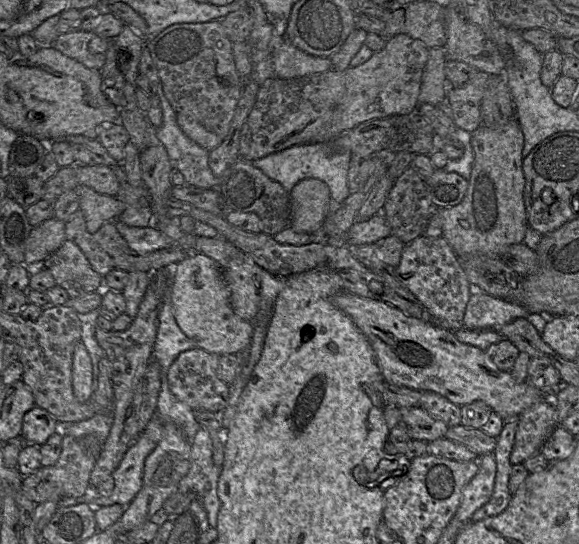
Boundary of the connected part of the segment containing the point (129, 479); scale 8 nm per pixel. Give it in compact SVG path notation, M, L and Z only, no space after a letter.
M153 416L143 433L129 447L124 457L122 458L119 466L112 473L112 477L115 481L115 486L110 496L102 496L97 491L88 491L87 487L85 495L81 497L62 497L58 501L58 508L77 505L80 503L87 503L91 506L93 511L96 511L101 506L113 504L129 504L142 488L145 459L155 449L159 441L161 440L163 436L163 426L164 422L158 416Z

